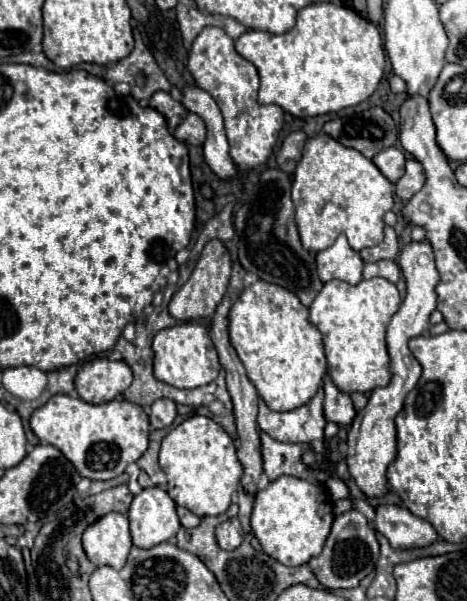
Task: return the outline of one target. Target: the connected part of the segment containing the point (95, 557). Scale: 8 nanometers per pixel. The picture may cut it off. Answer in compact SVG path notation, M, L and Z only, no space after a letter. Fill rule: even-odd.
M108 513L92 523L82 535L84 551L94 565L122 569L132 547L128 519L122 513Z

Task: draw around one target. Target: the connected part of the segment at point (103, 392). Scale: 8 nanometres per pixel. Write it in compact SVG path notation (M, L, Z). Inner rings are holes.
M96 357L82 365L74 383L86 403L108 403L130 387L132 369L124 361Z

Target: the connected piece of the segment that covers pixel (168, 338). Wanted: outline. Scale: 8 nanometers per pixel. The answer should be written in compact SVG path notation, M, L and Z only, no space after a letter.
M178 323L174 327L158 331L154 335L152 349L154 349L154 377L172 387L194 389L208 385L218 377L220 371L218 353L214 349L208 329L198 323Z

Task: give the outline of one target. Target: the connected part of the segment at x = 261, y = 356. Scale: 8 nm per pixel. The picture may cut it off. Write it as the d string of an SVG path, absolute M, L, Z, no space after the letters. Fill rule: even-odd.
M256 281L236 299L228 319L230 343L244 363L248 379L272 411L292 411L316 395L326 373L322 335L310 323L308 309L302 307L292 291Z

